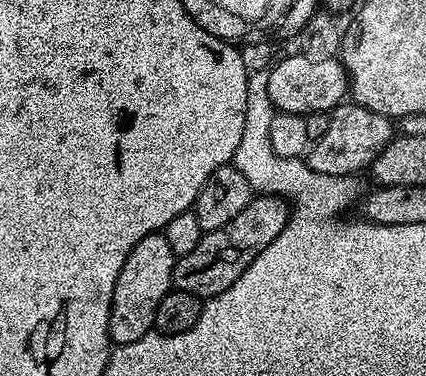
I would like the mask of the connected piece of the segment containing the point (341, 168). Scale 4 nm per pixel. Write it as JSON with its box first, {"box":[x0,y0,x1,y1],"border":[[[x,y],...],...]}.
{"box":[307,103,394,175],"border":[[[342,103],[329,113],[327,131],[323,139],[312,142],[307,160],[312,169],[325,175],[357,175],[360,169],[368,170],[372,166],[375,158],[389,146],[394,136],[394,122],[386,114],[376,113],[356,103]]]}

